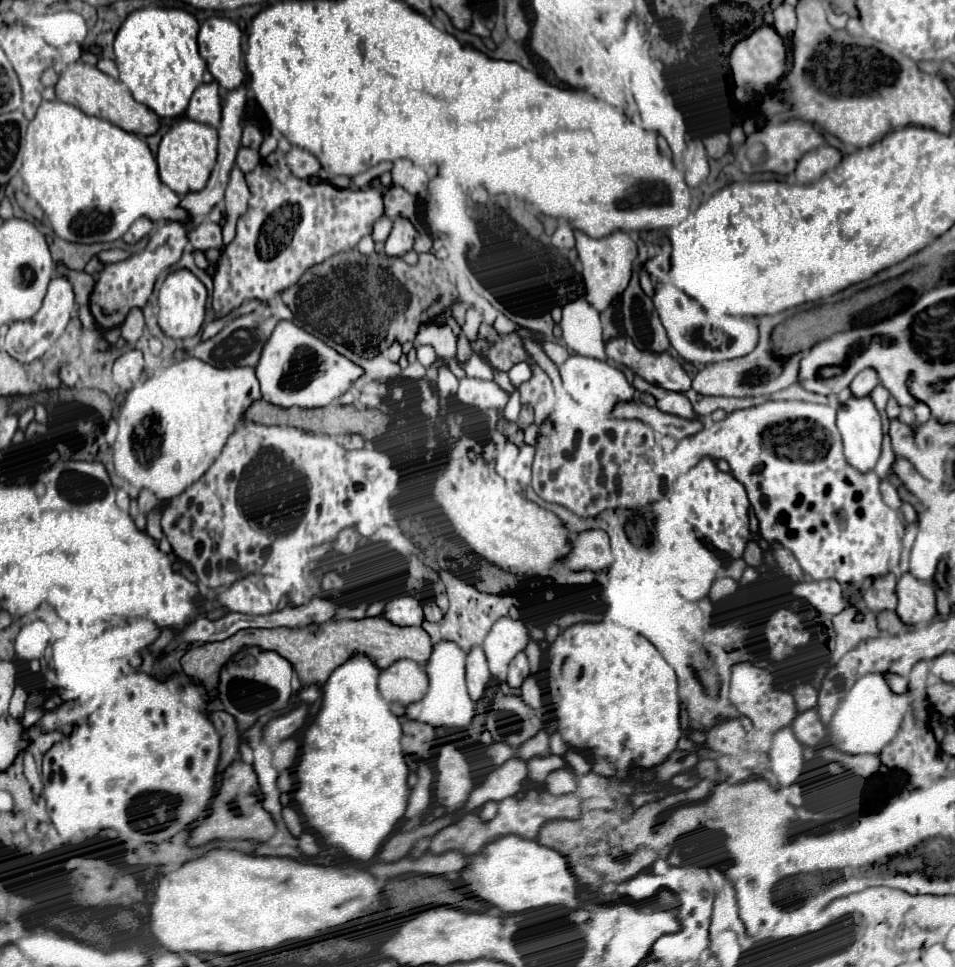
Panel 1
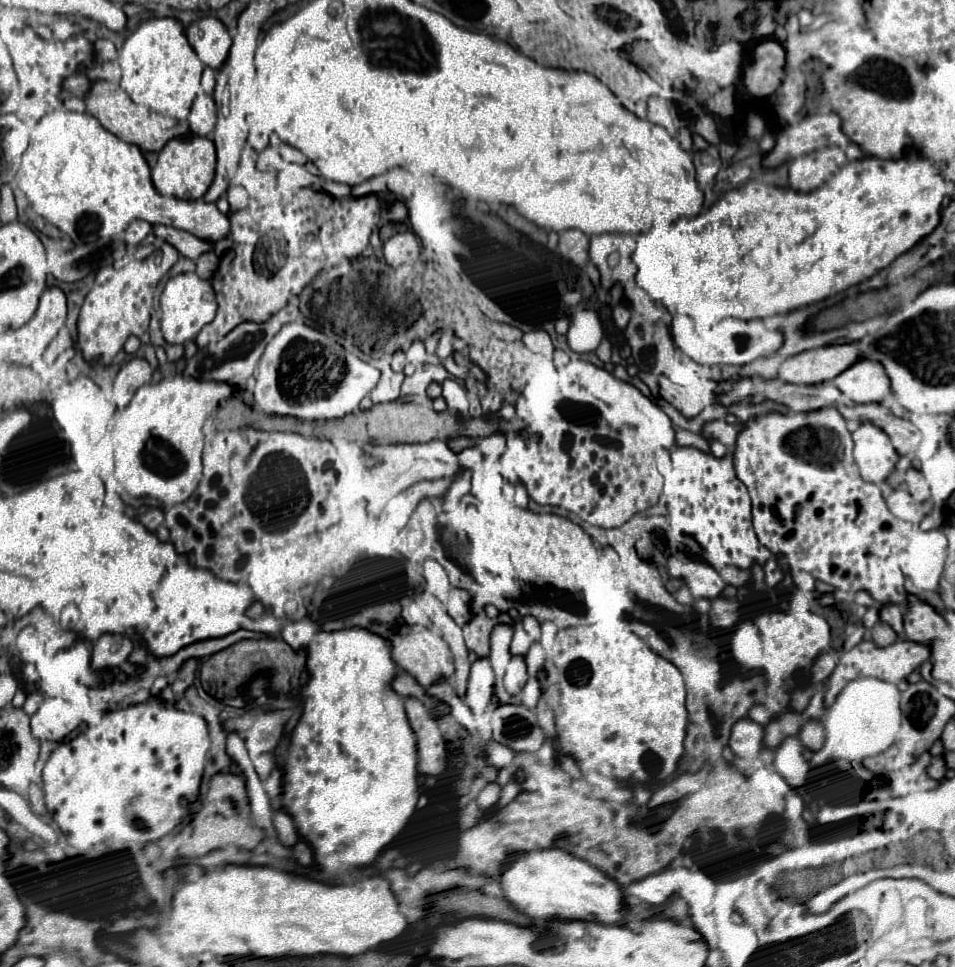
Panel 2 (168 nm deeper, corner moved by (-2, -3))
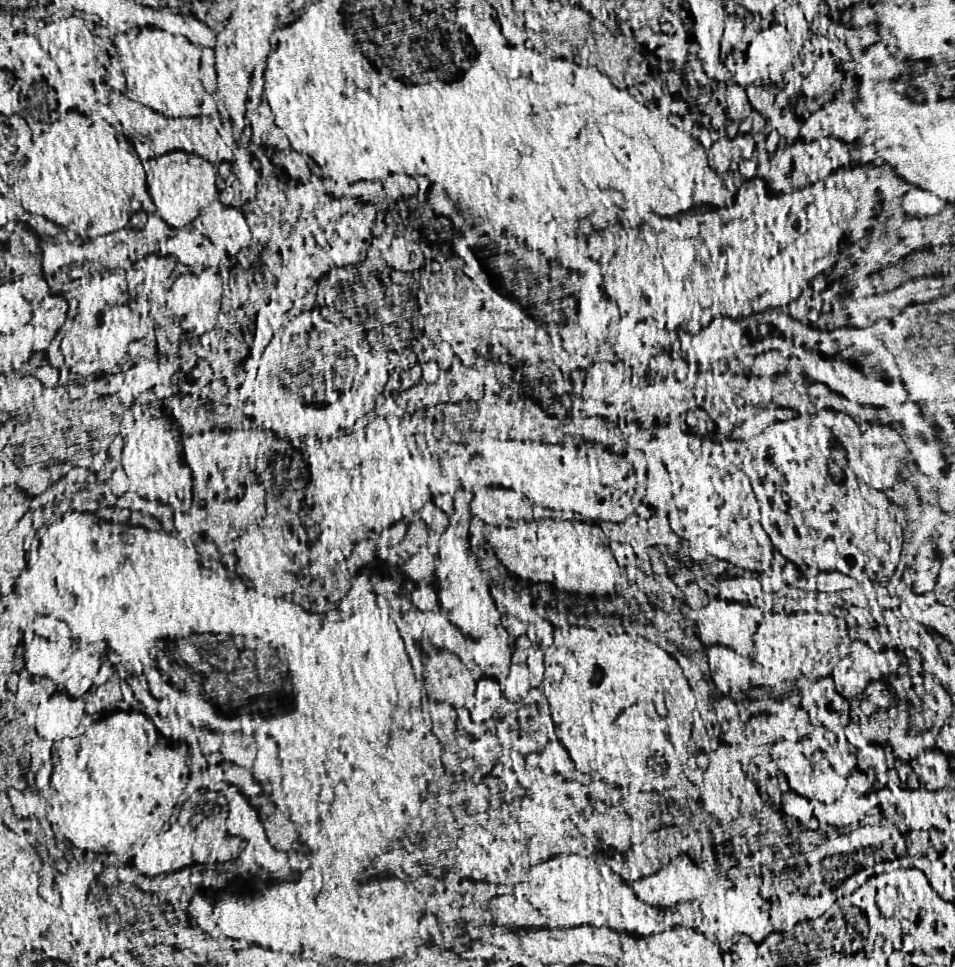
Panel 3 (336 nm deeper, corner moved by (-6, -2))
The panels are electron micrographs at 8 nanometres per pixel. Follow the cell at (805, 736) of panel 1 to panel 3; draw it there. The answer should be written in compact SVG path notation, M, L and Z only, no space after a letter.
M811 728L811 734L809 734L809 740L817 752L825 752L833 738L835 738L835 734L829 730L823 730L823 728Z

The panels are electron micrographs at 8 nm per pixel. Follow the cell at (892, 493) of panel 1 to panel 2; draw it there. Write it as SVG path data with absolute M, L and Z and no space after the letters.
M891 491L891 495L887 497L887 505L895 517L905 521L915 519L915 503L905 491Z

